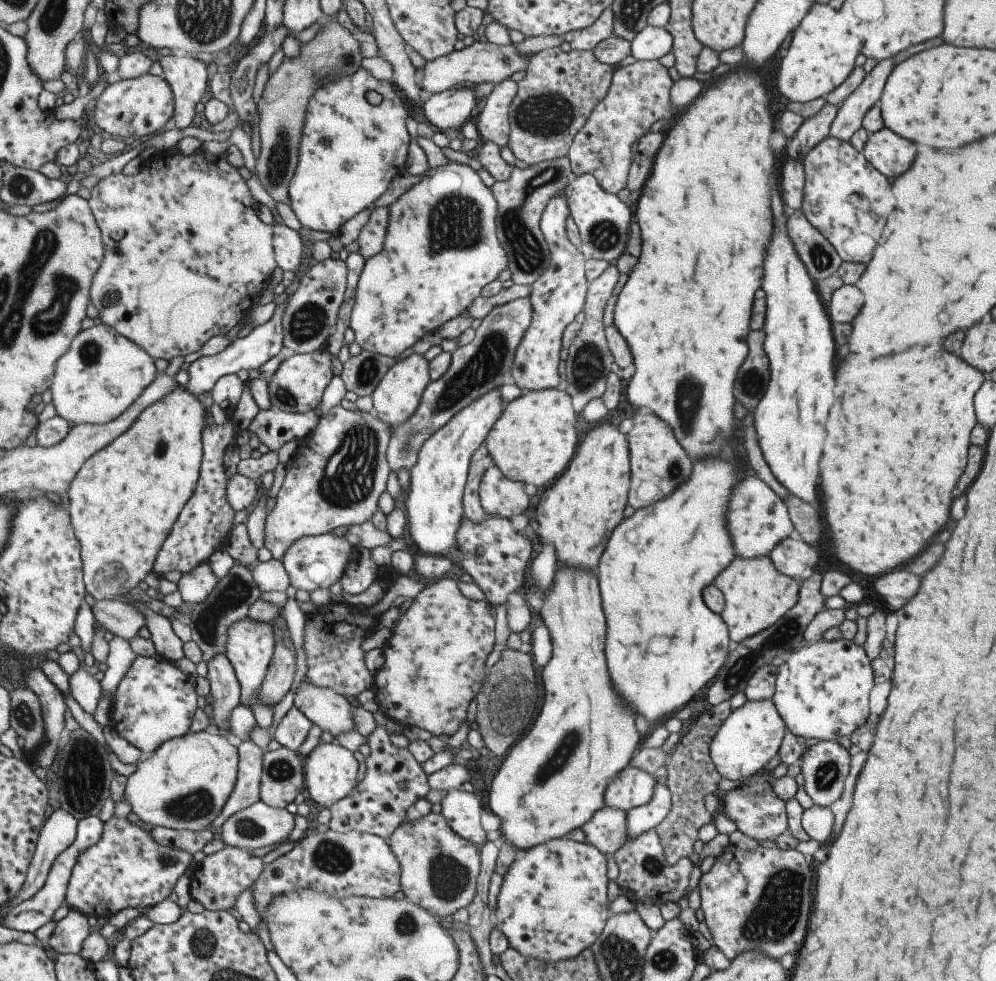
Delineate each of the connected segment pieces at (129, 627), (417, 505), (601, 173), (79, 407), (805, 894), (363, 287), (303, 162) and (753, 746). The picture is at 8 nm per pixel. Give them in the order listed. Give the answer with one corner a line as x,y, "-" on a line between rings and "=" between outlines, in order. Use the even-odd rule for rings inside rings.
128,598
91,600
90,607
95,620
106,631
127,641
137,637
138,631
145,626
144,616
131,606
=
499,388
492,389
483,394
458,414
455,414
438,432
435,432
424,442
419,450
416,464
411,468
410,490
406,496
406,514
408,521
408,532
414,544
426,553
445,555
457,549
456,533
459,522
464,517
463,496
469,473
469,466
473,454
482,446
493,429
495,422
501,417
505,409
=
658,59
634,61
631,65
616,68
606,96
594,107
586,124
578,131
571,147
568,149
567,157
570,159
572,172
576,176
584,173
593,174
606,192
613,195
618,194
622,188
627,186
627,178
631,167
632,144
642,134
646,134
646,130
652,124
654,126
666,126
672,115
678,112
678,109
675,112
673,110
671,101
672,85
672,78
668,75
668,69
=
103,323
82,329
73,338
69,349
56,361
50,390
56,414
74,424
103,425
118,418
157,377
153,359
142,347
123,337
114,327
=
729,844
722,850
721,855
715,858
710,870
702,873
697,887
700,890
704,921
712,934
711,940
728,960
731,961
744,951
760,951
767,957
780,960
784,954
800,950
806,936
808,914
812,904
812,872
806,864
806,858
798,850
782,845
743,850
=
448,161
447,164
439,167
428,167
423,172
420,181
404,192
397,200
392,202
387,208
389,210
389,221
386,229
386,236
383,242
383,249
365,260
364,268
360,274
349,327
354,331
355,342
362,349
374,354
397,359
402,356
408,348
411,348
425,334
433,333
438,330
445,322
459,316
466,310
476,298
480,297
480,291
488,282
498,278
498,274
508,266
507,257
503,244
497,236
497,202
493,192
488,188
479,177
479,174
467,164
=
358,67
358,70
351,75
336,75
326,79
321,87
318,87
314,94
310,97
306,107
305,119
302,127
302,136
299,142
299,157
295,173
293,174
292,180
290,181
288,192
289,192
289,205
294,211
296,218
301,222
301,226
310,230
323,230
331,232
333,235
338,234
340,226
342,226
347,220
350,220
353,216
356,216
358,212
368,208
374,200
378,200
386,189
388,184
392,181
396,174
401,174
405,171
405,162
408,152
408,145
410,136
406,129
406,118
408,118
408,108
402,100
402,95
396,92
396,88
392,87
392,83
378,80
375,76
372,76
368,70
364,67
-
374,90
382,96
382,102
378,105
372,105
366,101
366,94
=
772,699
746,701
744,705
731,711
730,716
714,735
709,751
715,769
721,778
728,778
734,782
762,772
768,762
778,754
787,731

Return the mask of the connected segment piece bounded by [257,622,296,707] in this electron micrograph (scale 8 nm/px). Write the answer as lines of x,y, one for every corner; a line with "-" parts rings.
273,622
271,625
275,628
275,651
260,685
257,700
263,705
274,707
290,692
294,684
296,664
294,654
281,644
282,630

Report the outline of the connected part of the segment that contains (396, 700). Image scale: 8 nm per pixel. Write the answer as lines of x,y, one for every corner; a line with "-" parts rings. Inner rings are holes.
442,578
425,587
397,620
395,630
383,648
384,666
373,678
379,710
404,727
418,726
437,737
448,738
456,734
467,721
470,702
477,698
488,678
486,658
495,645
495,616
495,607
486,600
475,601
464,596
452,578

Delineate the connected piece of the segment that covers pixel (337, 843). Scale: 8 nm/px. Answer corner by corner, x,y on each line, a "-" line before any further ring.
332,829
325,832
315,830
296,841
289,853
265,864
260,876
252,884
254,887
251,893
257,913
264,920
262,917
271,902
284,893
308,889
339,899
349,896
388,898
401,890
400,875
398,859
385,839
358,831
339,833

